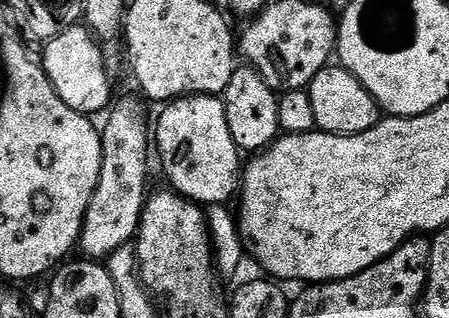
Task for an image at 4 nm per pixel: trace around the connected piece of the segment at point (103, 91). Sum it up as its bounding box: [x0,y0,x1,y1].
[41,25,112,117]

